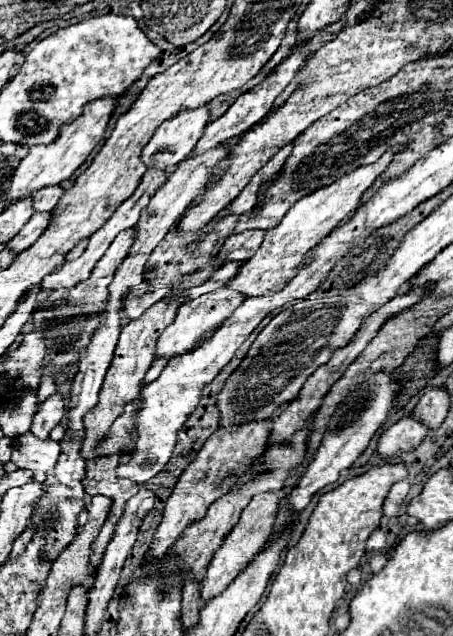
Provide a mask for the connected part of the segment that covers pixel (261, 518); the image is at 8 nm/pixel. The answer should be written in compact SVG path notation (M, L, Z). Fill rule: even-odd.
M264 492L264 494L258 494L250 500L250 504L244 508L238 524L226 536L224 544L216 550L216 554L210 562L208 574L206 574L206 578L202 582L202 588L200 588L202 600L210 600L210 598L222 594L226 590L226 586L230 584L230 580L234 580L234 576L238 572L242 572L242 568L246 568L246 564L252 560L252 556L258 554L264 548L264 544L266 544L266 540L272 532L278 508L280 508L280 492Z

